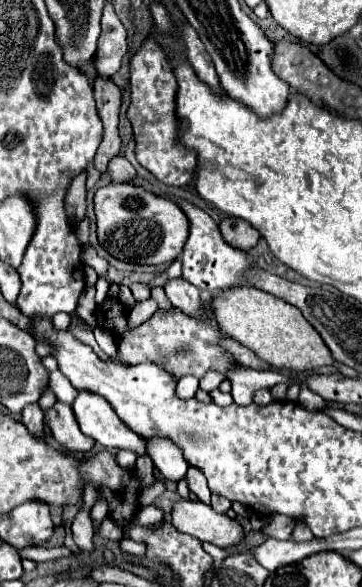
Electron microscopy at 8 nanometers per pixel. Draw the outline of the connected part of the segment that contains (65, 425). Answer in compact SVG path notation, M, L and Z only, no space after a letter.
M55 401L53 407L45 409L45 425L51 429L53 437L67 447L71 453L87 453L95 445L95 441L81 433L75 413L71 413L71 405Z

